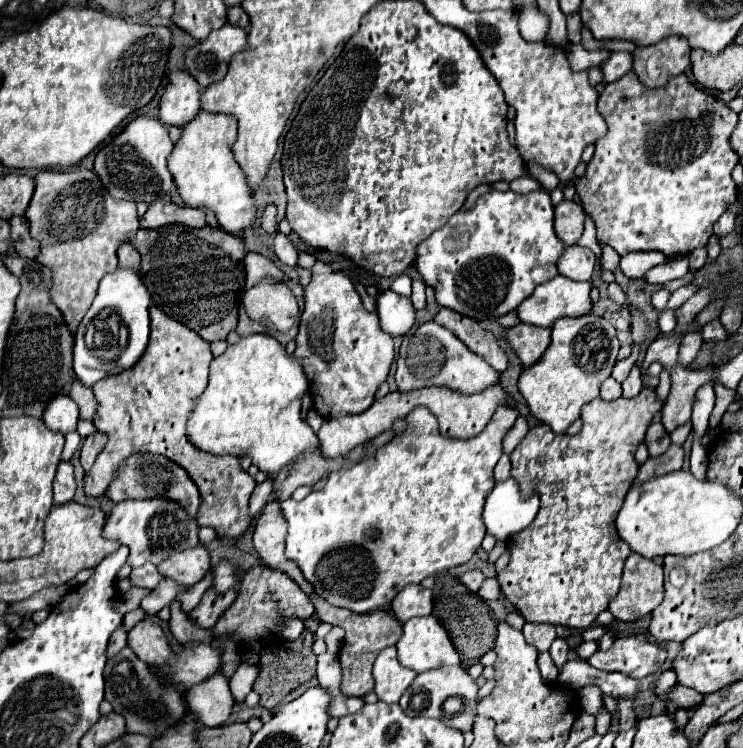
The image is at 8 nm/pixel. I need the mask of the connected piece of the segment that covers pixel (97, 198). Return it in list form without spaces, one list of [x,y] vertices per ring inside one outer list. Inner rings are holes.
[[[39,170],[35,194],[25,212],[31,236],[41,244],[37,262],[51,268],[51,302],[63,312],[67,328],[75,334],[81,318],[91,306],[99,280],[117,268],[117,248],[129,242],[139,230],[137,206],[115,200],[93,170]]]

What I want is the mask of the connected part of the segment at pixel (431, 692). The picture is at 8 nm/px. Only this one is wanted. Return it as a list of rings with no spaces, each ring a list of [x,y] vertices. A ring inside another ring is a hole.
[[[441,666],[441,668],[435,668],[435,670],[427,670],[423,674],[417,674],[417,678],[413,680],[411,688],[407,688],[405,696],[401,698],[401,708],[407,712],[407,714],[421,714],[421,716],[431,716],[431,718],[439,718],[443,720],[445,724],[453,726],[453,728],[459,728],[461,732],[471,724],[473,716],[475,716],[475,708],[477,708],[477,684],[475,680],[461,668],[461,666]],[[415,694],[427,694],[427,704],[423,710],[411,710],[411,698]],[[449,698],[459,698],[461,700],[461,710],[459,712],[445,712],[445,702]]]

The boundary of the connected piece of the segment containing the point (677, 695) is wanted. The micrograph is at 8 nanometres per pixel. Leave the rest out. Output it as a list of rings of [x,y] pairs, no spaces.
[[[675,686],[671,692],[671,700],[679,706],[679,708],[695,708],[699,706],[699,700],[703,700],[705,694],[699,694],[691,688],[683,688],[683,686]]]

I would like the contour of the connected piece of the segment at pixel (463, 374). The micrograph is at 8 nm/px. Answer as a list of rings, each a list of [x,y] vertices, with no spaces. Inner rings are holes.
[[[425,322],[413,334],[407,334],[403,338],[397,356],[395,382],[399,392],[411,392],[429,386],[445,386],[463,394],[475,394],[487,386],[497,384],[499,374],[477,354],[473,354],[453,332],[435,322]]]

